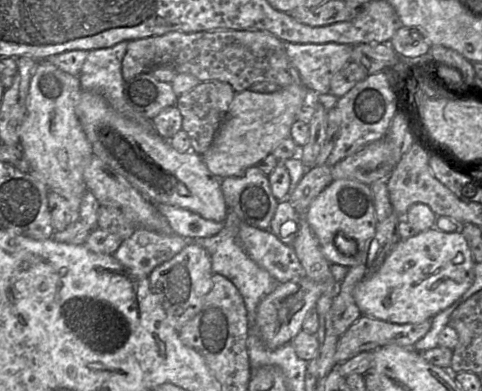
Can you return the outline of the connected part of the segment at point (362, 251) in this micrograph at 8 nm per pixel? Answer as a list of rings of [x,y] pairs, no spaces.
[[[350,179],[333,180],[311,202],[306,220],[330,264],[351,268],[366,262],[377,224],[370,186]]]

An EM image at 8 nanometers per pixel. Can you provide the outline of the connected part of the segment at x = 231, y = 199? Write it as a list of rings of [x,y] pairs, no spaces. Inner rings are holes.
[[[257,167],[248,168],[241,176],[221,180],[221,189],[226,205],[242,222],[260,230],[269,230],[279,201],[274,197],[268,177]]]

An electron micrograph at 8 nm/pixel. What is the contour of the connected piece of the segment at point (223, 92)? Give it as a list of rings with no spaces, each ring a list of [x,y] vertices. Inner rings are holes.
[[[211,80],[201,82],[191,91],[178,98],[175,106],[182,115],[182,130],[188,133],[191,141],[191,151],[202,156],[209,149],[229,110],[235,93],[229,84]]]

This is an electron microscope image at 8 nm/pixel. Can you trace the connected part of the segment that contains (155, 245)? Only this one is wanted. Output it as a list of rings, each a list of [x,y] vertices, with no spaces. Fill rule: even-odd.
[[[137,227],[113,256],[135,275],[149,277],[154,268],[172,259],[188,242],[176,233],[163,235]]]

